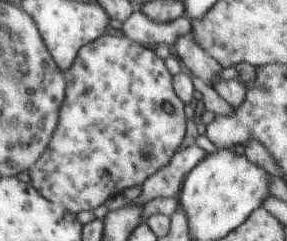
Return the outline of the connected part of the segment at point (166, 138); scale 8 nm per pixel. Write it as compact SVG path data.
M104 34L82 46L70 69L63 71L65 98L59 122L46 151L29 169L30 185L52 203L77 214L93 211L107 199L127 187L142 185L162 169L177 152L184 139L186 117L184 103L173 88L173 77L154 49L136 43L128 37Z

